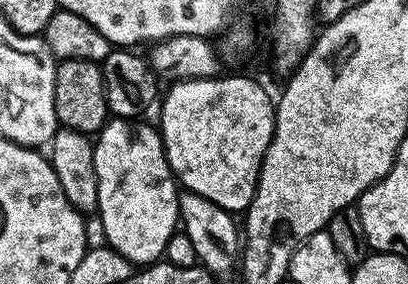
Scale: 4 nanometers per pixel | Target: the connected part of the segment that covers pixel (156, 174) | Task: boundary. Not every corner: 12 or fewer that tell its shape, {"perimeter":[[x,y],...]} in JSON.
{"perimeter":[[112,117],[94,139],[97,217],[133,264],[181,222],[163,135]]}

